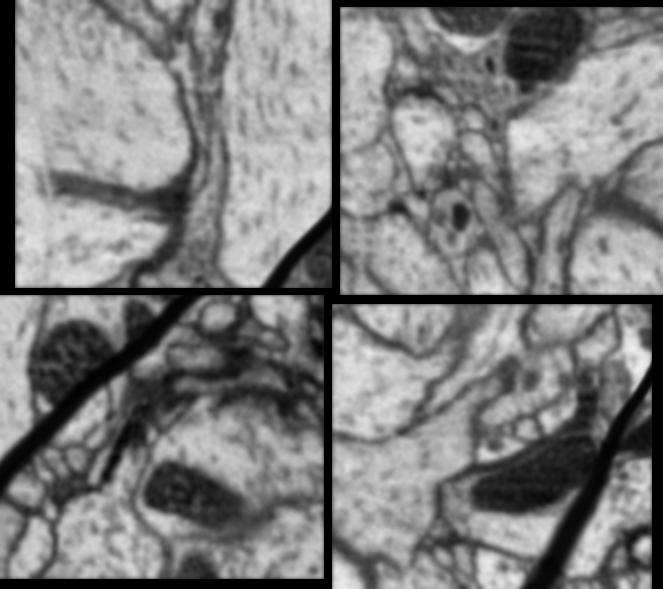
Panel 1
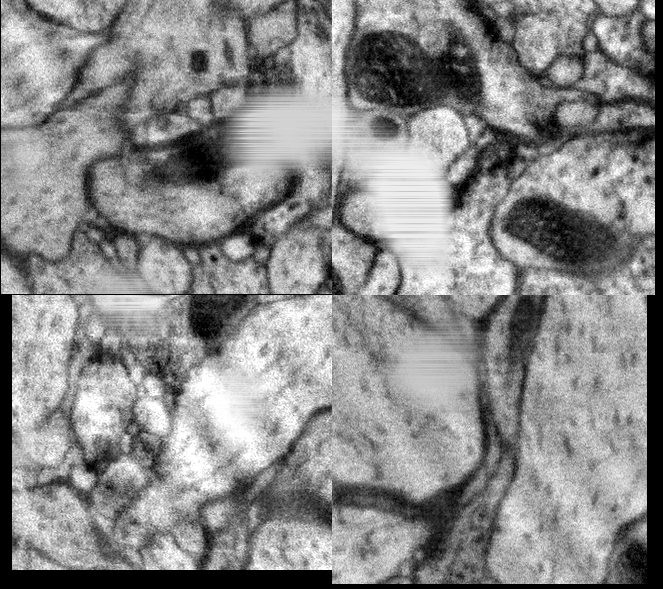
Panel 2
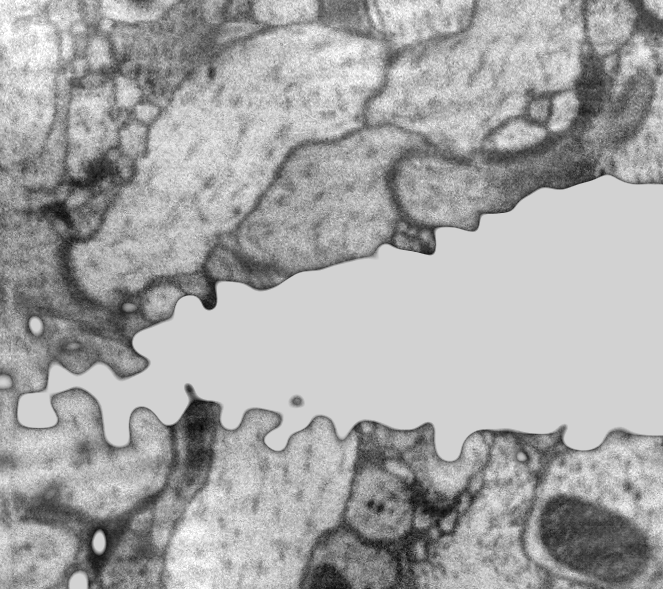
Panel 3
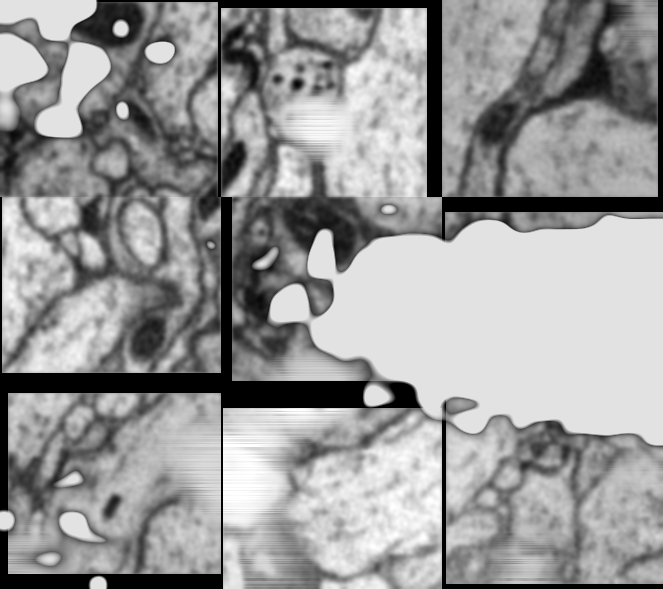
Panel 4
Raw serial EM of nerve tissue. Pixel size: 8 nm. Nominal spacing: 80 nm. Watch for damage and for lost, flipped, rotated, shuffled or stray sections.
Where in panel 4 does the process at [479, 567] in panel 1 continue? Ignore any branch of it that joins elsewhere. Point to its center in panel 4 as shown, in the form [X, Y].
[141, 234]

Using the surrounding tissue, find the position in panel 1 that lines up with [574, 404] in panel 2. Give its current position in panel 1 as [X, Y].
[276, 112]

